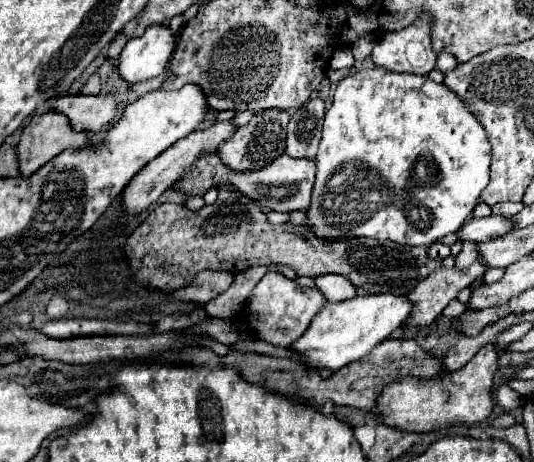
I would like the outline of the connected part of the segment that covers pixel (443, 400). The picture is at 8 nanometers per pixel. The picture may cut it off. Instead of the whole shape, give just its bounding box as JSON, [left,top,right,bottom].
[372,345,506,433]

